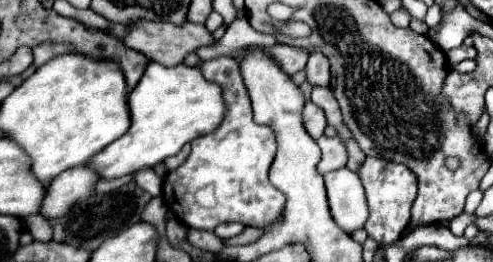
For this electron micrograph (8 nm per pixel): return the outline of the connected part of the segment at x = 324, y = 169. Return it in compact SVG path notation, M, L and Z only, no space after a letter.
M335 136L335 138L319 138L317 140L321 152L323 152L323 158L321 162L317 164L317 172L319 174L327 174L331 170L339 170L347 164L347 152L345 152L345 144L341 140L341 136Z

